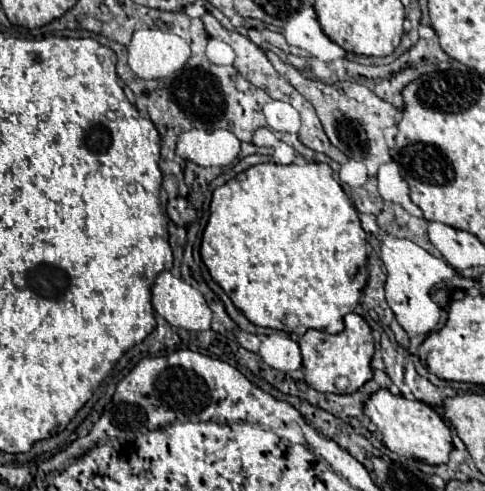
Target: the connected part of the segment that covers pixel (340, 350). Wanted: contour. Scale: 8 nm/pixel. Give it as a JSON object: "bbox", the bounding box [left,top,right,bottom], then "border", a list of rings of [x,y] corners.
{"bbox":[297,313,375,393],"border":[[[349,313],[345,317],[345,329],[337,335],[317,331],[317,329],[309,329],[297,343],[299,343],[301,355],[303,355],[305,381],[309,387],[313,387],[321,393],[341,393],[335,387],[335,379],[341,375],[349,379],[349,387],[343,393],[355,393],[373,377],[371,357],[375,353],[375,343],[373,343],[369,325],[357,313]]]}

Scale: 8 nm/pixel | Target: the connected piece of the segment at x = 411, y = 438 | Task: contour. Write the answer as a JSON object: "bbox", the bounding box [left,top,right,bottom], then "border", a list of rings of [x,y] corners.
{"bbox":[365,389,453,465],"border":[[[379,389],[365,403],[365,415],[377,425],[383,445],[397,455],[419,459],[429,465],[441,465],[447,463],[449,453],[453,451],[451,431],[441,415],[417,399],[405,399],[403,395],[393,395],[389,389]]]}

